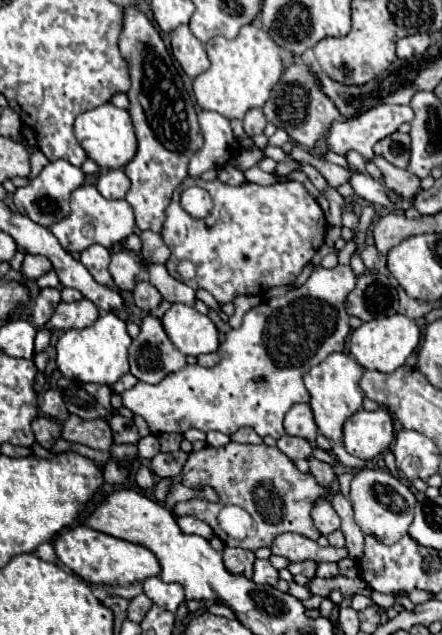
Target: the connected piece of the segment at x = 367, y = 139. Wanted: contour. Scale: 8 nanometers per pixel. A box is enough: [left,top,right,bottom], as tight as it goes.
[326,104,414,160]

